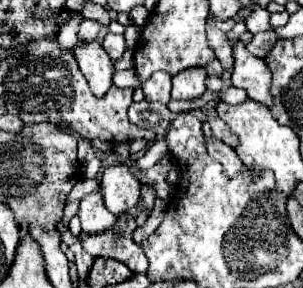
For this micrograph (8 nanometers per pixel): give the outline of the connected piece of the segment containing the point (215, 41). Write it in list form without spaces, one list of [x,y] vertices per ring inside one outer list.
[[[207,27],[207,41],[211,45],[211,49],[215,51],[215,57],[221,61],[225,71],[233,69],[233,47],[227,39],[227,35],[221,29],[215,27]]]

